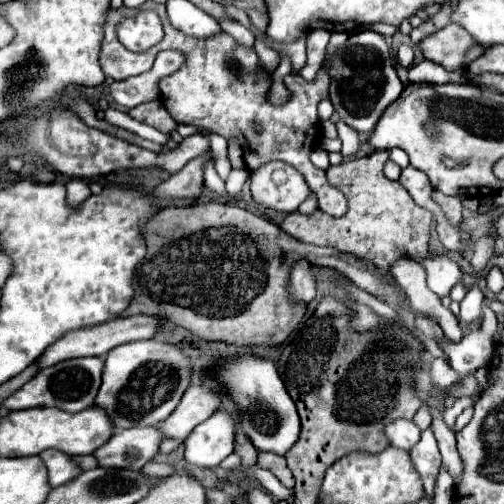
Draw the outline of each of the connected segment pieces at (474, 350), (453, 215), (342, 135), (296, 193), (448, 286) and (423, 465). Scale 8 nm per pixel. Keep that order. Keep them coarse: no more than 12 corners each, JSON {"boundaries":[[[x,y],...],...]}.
{"boundaries":[[[482,302],[484,324],[452,344],[450,366],[458,386],[490,363],[496,348],[496,314]],[[434,190],[432,200],[452,226],[462,228],[458,198]],[[336,124],[342,156],[358,150],[358,134],[346,124]],[[286,162],[250,172],[254,202],[296,212],[310,196],[304,176]],[[448,256],[418,262],[426,268],[428,288],[440,298],[464,278]],[[432,428],[410,450],[426,496],[434,496],[442,460]]]}

